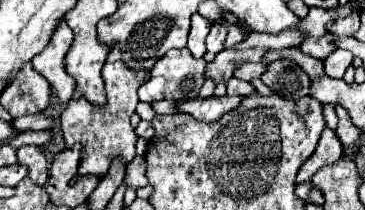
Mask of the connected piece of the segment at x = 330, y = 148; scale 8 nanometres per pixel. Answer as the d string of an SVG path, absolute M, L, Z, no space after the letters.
M325 127L325 129L323 129L323 135L321 135L321 139L319 139L319 143L317 143L315 153L307 159L307 163L301 165L301 169L299 169L299 173L297 173L297 183L309 181L315 171L319 171L319 169L325 167L325 165L335 163L339 157L343 157L343 145L341 145L341 141L337 139L335 131L329 129L329 127Z

